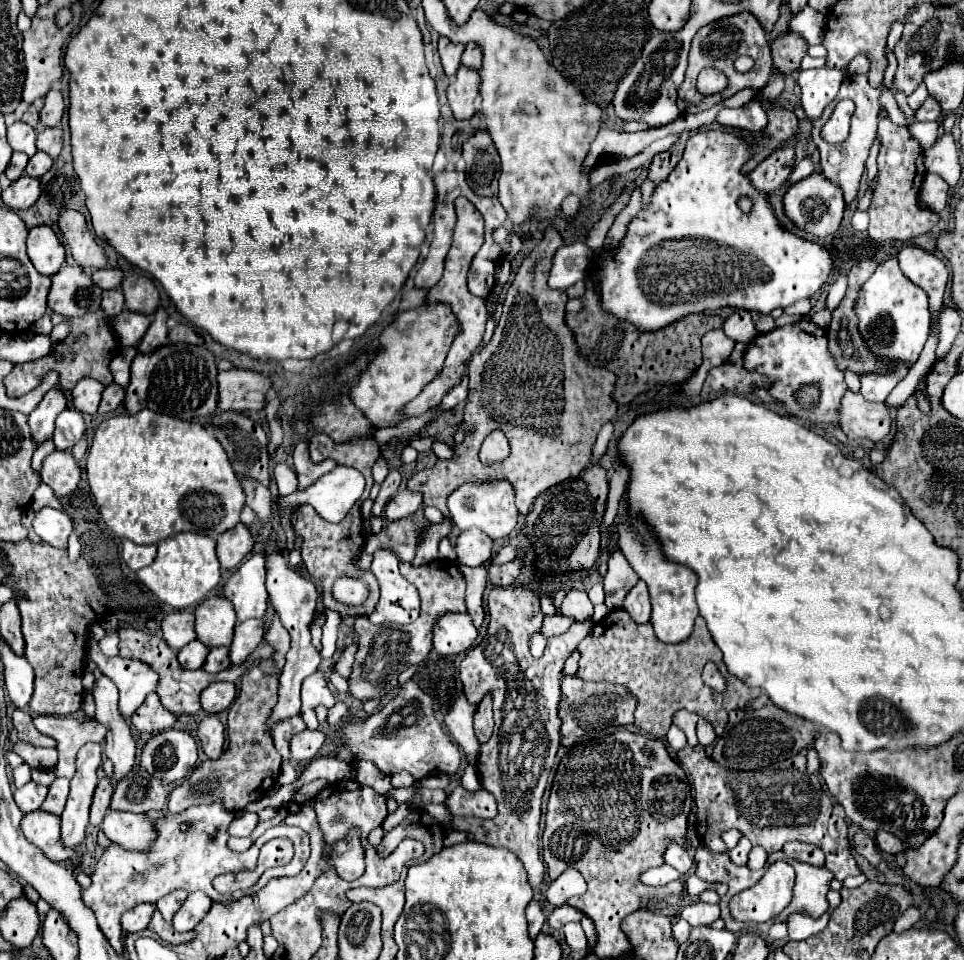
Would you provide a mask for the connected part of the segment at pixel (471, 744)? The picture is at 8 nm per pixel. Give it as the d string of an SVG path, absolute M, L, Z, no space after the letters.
M461 695L445 717L449 735L465 751L469 763L475 763L475 757L479 755L479 741L473 733L473 713L475 713L475 707L467 705L467 699Z

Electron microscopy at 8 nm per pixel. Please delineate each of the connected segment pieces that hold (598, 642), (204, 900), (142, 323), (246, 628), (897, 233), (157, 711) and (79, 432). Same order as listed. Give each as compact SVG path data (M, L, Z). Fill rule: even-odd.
M619 607L613 609L603 621L599 621L591 629L591 633L577 645L577 651L581 653L577 677L583 681L609 681L627 687L629 693L637 697L633 725L641 733L651 733L657 739L663 739L667 735L667 729L671 727L671 717L679 709L693 711L699 717L707 719L713 725L717 737L721 737L729 721L729 713L747 707L749 701L761 695L759 687L751 689L743 681L727 673L721 651L719 647L715 647L701 617L695 621L695 629L687 641L679 645L663 645L655 637L653 627L649 623L639 625L631 621L627 611ZM709 661L715 663L721 675L727 679L727 689L723 693L713 691L701 679L703 667Z
M193 891L173 917L173 927L177 931L191 931L209 911L211 899L203 891Z
M123 311L115 317L111 317L111 327L115 329L115 335L119 337L121 345L139 345L139 341L143 339L145 331L149 329L151 319L147 315L141 313L133 313L133 311Z
M247 619L243 623L237 623L233 643L229 645L231 663L233 665L243 663L247 655L251 655L257 649L257 645L263 641L263 635L265 635L263 619Z
M887 117L879 121L879 141L879 181L869 207L869 237L873 241L909 241L931 231L939 221L939 213L919 203L919 189L925 179L923 147L906 127L893 124Z
M149 693L147 699L143 701L143 705L133 713L131 723L133 723L141 733L157 733L157 731L163 731L163 729L173 727L175 715L169 713L169 711L161 705L157 693Z
M65 409L55 423L55 449L59 451L71 451L71 447L81 441L85 435L85 421L83 415L75 409Z

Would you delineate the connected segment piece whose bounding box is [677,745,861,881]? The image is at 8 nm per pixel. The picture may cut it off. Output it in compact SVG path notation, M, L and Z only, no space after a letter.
M701 745L697 747L685 747L677 753L677 761L681 767L687 769L691 777L691 785L695 789L695 809L696 809L696 831L703 843L711 851L723 851L721 843L721 833L729 829L739 829L753 845L761 845L767 853L775 853L775 843L787 843L787 841L805 841L813 843L823 849L825 853L825 867L835 875L835 879L843 881L849 875L859 875L859 867L851 855L851 843L847 835L847 825L843 817L833 817L833 801L831 797L823 791L819 779L805 769L805 757L795 755L789 757L787 761L775 763L767 769L757 769L757 771L733 771L715 765L705 749Z

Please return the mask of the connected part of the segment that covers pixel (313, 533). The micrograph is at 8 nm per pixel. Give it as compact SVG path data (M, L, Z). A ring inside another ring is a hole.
M359 499L351 513L337 525L331 525L327 521L323 521L315 509L311 505L301 505L295 509L293 513L293 525L295 529L301 533L303 537L303 547L301 547L301 557L303 557L303 563L307 567L307 573L311 577L311 581L321 589L321 599L323 599L323 605L325 609L329 611L337 611L344 619L350 615L370 615L377 605L380 597L379 585L377 585L377 579L371 571L363 571L355 565L357 557L361 555L363 551L363 545L365 545L365 537L363 537L363 517L361 517L361 503L363 499ZM341 575L349 575L349 577L359 577L359 579L365 579L369 583L369 599L361 605L361 607L345 607L341 603L337 603L333 597L331 597L331 583L335 577L341 577Z

